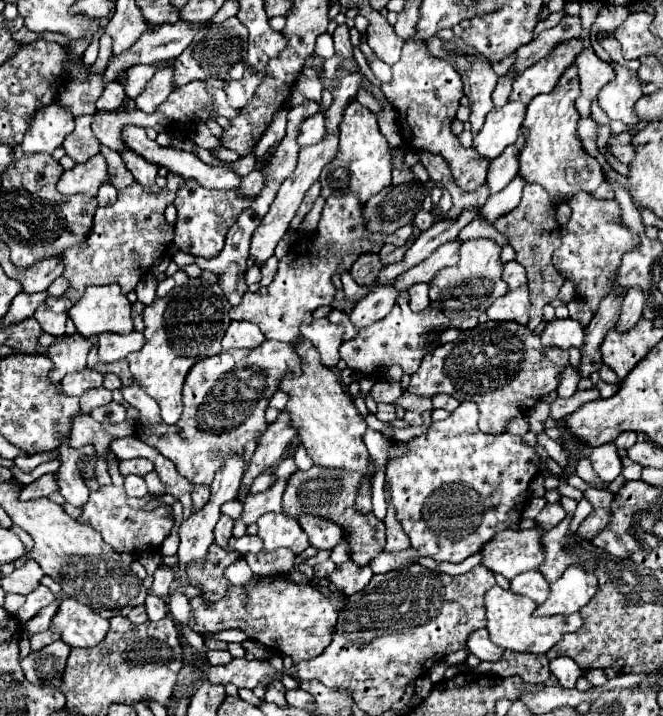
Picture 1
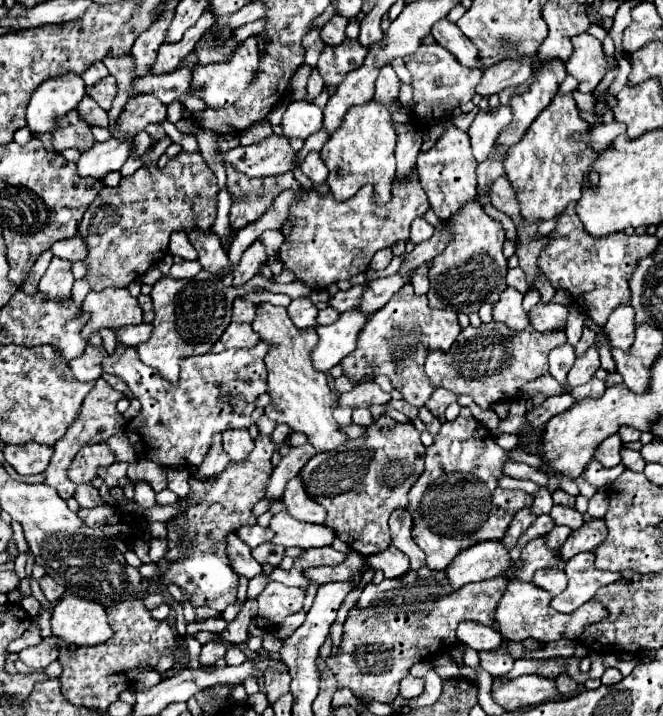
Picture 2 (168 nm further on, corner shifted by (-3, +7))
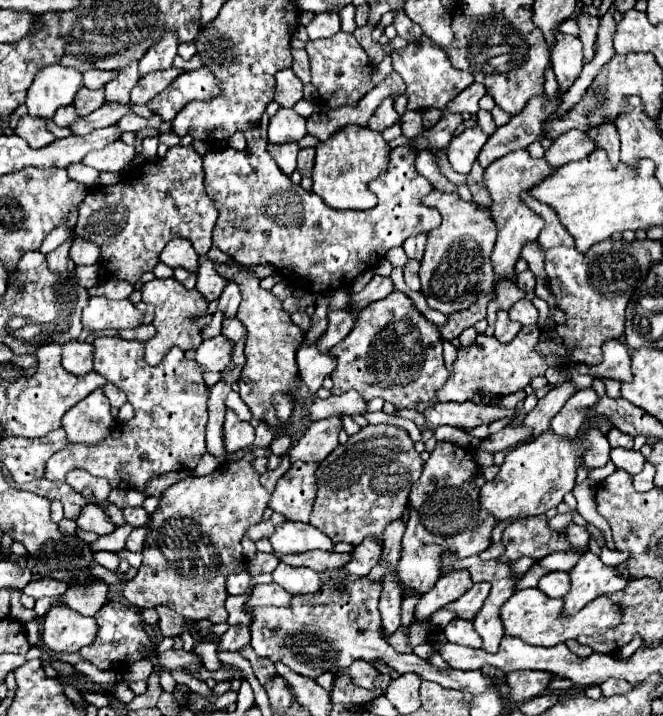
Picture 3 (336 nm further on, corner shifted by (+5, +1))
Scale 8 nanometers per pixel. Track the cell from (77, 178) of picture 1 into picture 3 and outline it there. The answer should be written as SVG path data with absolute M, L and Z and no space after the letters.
M116 141L100 151L92 151L88 153L88 157L84 157L84 165L88 167L94 167L96 171L122 171L132 159L136 157L136 151L134 147L122 143L122 141Z

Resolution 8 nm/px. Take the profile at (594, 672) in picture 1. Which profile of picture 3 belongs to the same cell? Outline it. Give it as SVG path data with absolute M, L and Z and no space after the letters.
M608 679L608 681L604 681L604 683L600 685L600 689L602 689L602 693L604 693L606 697L610 697L610 695L628 693L628 691L630 691L630 685L628 685L628 681L620 681L620 679Z

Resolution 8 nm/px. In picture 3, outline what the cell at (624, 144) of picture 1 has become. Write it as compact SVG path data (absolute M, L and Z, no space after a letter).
M572 129L564 135L560 135L550 151L546 151L546 161L554 167L560 167L560 165L566 165L570 161L578 161L578 159L584 159L586 155L590 155L592 151L596 149L596 143L586 135L586 133L580 133L578 129Z

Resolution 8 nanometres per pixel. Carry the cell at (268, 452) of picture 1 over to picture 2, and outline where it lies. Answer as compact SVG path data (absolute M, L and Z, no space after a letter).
M260 435L254 451L238 463L232 461L220 475L206 481L196 479L194 475L188 479L192 491L188 497L178 499L178 503L184 501L186 507L178 517L166 523L168 551L164 559L168 561L168 569L160 573L160 581L164 585L178 585L186 593L192 607L212 607L222 613L222 609L236 601L238 575L228 563L226 537L242 525L256 523L252 507L266 495L266 485L274 471L274 465L270 463L274 451L276 445L272 439Z

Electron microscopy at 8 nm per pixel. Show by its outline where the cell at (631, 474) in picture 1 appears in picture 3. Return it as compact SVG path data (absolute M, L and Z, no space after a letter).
M612 449L610 459L616 465L616 469L622 469L630 475L638 475L646 463L644 455L640 451L632 451L632 449Z

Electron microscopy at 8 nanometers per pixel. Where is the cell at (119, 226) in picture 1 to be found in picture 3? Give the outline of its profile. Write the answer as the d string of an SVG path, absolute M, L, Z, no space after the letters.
M192 145L170 147L164 159L144 161L124 173L112 187L96 187L78 209L76 237L94 241L100 247L102 269L118 281L136 283L158 263L164 245L174 237L186 237L198 255L212 247L212 229L218 219L216 205L204 189L202 157Z

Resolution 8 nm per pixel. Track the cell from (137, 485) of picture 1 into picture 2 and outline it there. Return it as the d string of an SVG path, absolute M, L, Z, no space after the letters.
M138 483L136 485L136 491L134 491L134 501L140 505L140 507L152 507L154 505L154 491L148 483Z

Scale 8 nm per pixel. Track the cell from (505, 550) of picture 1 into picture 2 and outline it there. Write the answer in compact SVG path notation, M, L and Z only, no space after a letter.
M484 541L456 555L456 559L446 569L446 577L454 589L460 589L468 583L502 575L502 571L506 571L508 567L510 557L502 543Z

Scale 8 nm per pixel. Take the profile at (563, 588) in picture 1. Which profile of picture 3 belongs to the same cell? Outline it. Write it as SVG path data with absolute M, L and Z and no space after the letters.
M592 551L584 553L568 575L570 575L570 591L562 599L564 615L574 615L592 599L604 593L616 593L624 589L624 585L628 583L628 577L616 575L614 569L604 565Z

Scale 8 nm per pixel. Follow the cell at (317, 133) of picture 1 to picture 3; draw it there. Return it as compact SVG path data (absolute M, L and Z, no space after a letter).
M278 109L278 113L270 117L270 125L268 125L270 143L300 141L306 133L308 133L306 119L298 115L294 109Z

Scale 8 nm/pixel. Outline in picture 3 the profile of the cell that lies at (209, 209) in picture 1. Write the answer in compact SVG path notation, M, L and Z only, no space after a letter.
M200 255L198 259L198 283L196 283L196 289L200 289L200 293L212 301L212 299L218 299L220 293L224 291L228 279L222 277L218 271L216 271L216 261L206 257L206 255Z

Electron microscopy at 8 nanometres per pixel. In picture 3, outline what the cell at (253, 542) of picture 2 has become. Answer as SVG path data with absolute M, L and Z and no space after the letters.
M262 521L262 523L258 523L258 525L252 525L252 529L248 529L246 531L246 537L250 539L250 541L258 541L258 539L266 539L266 537L270 537L274 533L274 525L270 523L270 521Z

